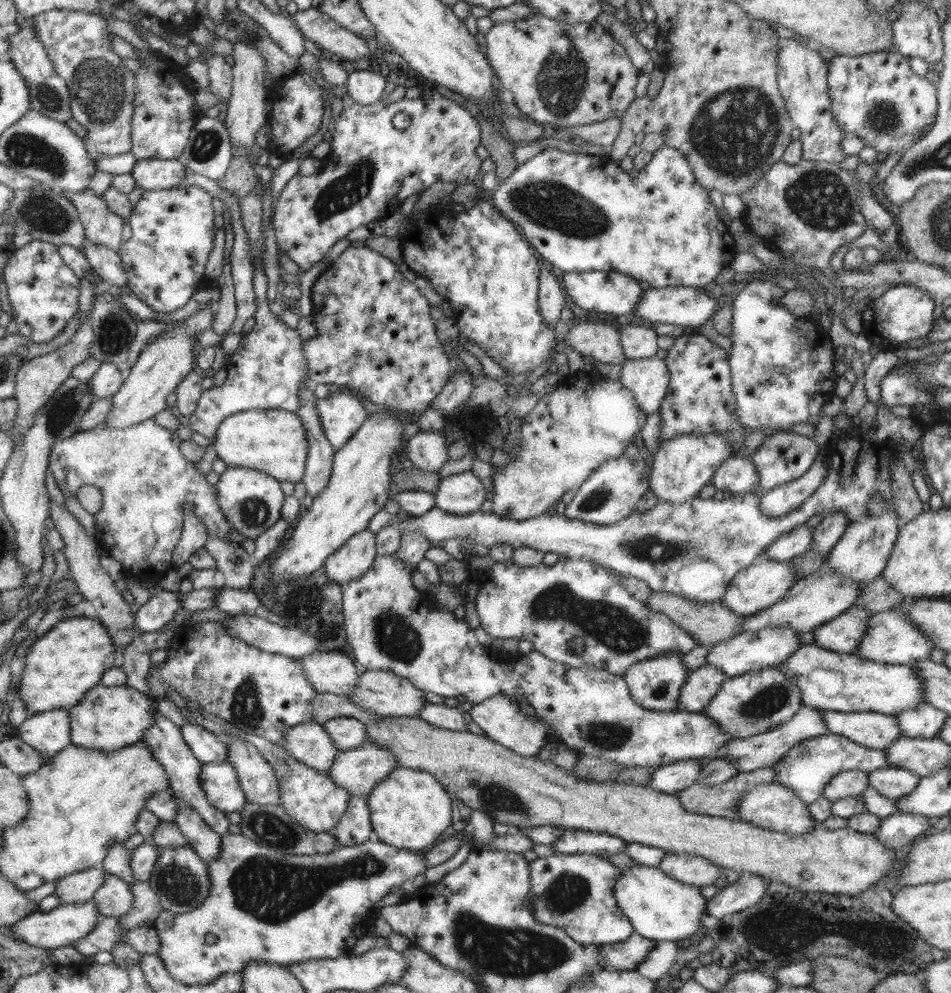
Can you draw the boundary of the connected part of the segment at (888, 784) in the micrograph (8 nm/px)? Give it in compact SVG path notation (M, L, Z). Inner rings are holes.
M898 767L868 772L868 786L876 788L882 796L898 800L914 792L921 776Z

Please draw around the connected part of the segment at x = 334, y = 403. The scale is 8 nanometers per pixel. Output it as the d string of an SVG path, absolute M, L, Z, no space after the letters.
M347 389L338 390L328 398L318 398L316 409L326 440L335 451L348 442L368 416L361 398Z

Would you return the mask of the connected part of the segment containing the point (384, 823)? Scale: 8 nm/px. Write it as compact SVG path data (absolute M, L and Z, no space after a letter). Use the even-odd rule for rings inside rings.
M394 768L367 796L372 829L380 841L390 846L406 851L421 851L432 846L440 838L440 834L452 826L454 797L428 772Z

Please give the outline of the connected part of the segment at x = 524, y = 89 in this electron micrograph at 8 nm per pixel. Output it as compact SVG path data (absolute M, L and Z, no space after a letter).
M544 16L494 24L486 34L486 53L500 85L514 93L518 109L537 124L550 124L558 129L584 126L601 120L621 117L637 97L635 87L640 71L632 64L624 48L600 23L564 23Z

